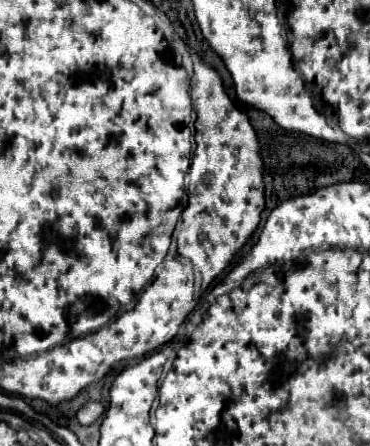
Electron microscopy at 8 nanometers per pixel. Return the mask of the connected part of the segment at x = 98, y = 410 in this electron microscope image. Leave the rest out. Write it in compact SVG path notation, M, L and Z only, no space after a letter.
M92 401L92 403L86 403L86 405L78 411L78 421L80 421L80 425L92 425L102 413L104 413L104 407L102 407L100 403Z

